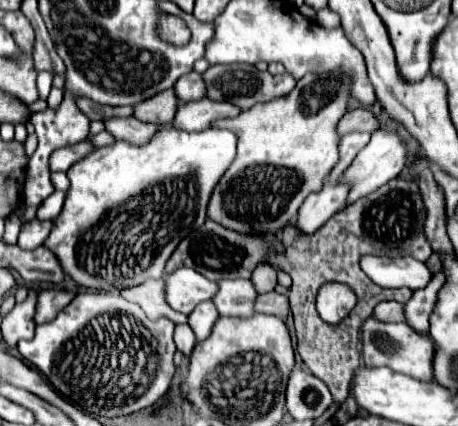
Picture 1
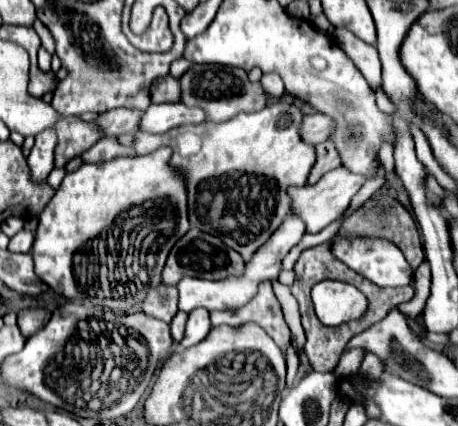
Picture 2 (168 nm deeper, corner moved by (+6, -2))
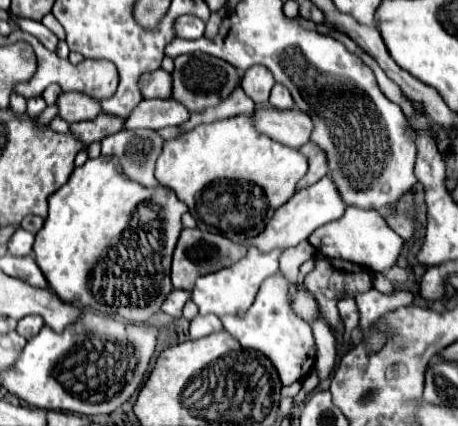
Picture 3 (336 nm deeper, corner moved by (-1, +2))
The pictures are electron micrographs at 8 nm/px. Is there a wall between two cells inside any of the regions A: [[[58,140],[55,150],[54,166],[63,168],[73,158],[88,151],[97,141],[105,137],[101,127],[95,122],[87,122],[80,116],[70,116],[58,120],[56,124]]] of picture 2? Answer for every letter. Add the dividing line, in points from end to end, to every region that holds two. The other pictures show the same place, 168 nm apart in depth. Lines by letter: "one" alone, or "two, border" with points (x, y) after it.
A: one

